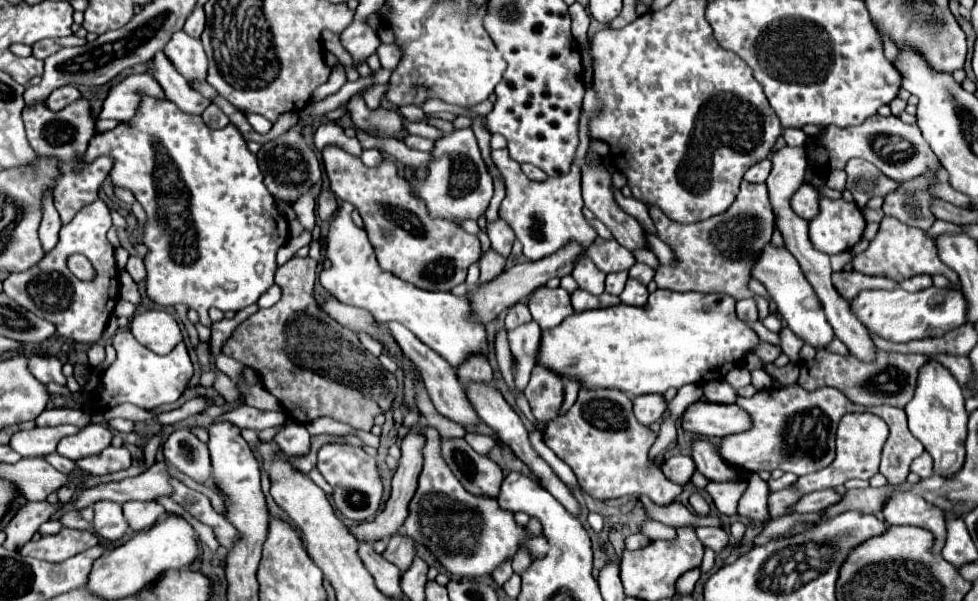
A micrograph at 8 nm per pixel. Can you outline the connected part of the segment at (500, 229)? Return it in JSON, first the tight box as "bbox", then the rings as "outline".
{"bbox":[488,219,514,259],"outline":[[[498,219],[496,223],[490,223],[488,237],[492,241],[492,249],[498,251],[498,255],[504,255],[508,259],[512,251],[512,243],[514,243],[514,231],[510,229],[510,225],[502,219]]]}

